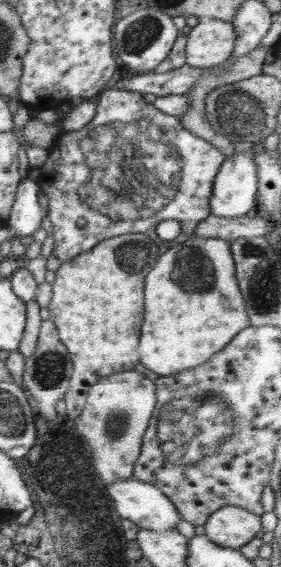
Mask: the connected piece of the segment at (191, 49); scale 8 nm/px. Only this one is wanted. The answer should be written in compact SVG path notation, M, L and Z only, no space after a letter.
M202 19L187 36L186 63L208 69L224 63L234 51L235 29L231 21Z

